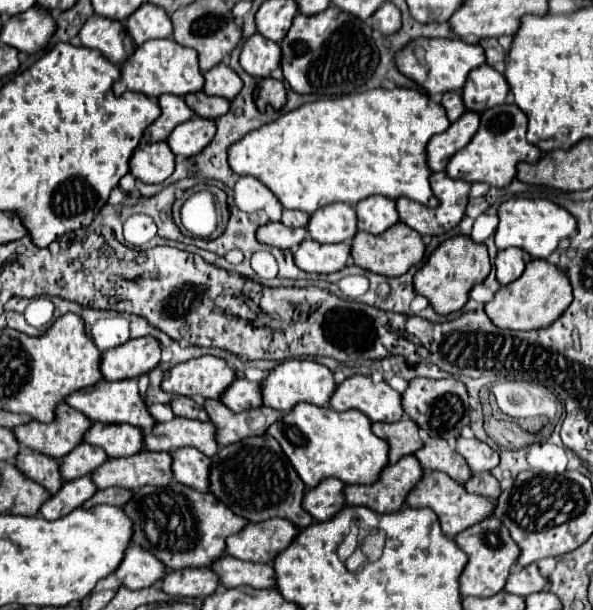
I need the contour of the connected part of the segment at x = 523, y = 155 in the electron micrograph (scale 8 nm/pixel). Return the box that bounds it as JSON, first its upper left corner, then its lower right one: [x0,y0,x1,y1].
[447,103,539,187]

